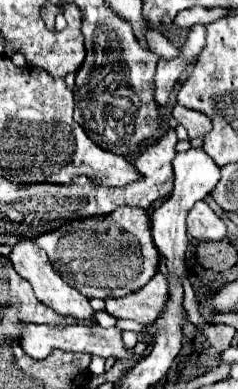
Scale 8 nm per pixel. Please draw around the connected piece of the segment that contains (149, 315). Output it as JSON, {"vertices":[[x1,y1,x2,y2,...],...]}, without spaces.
{"vertices":[[157,273,139,291,123,297,107,297,105,311,117,319,133,319,143,325,157,319,159,311,163,311,163,299,167,299,167,279]]}

